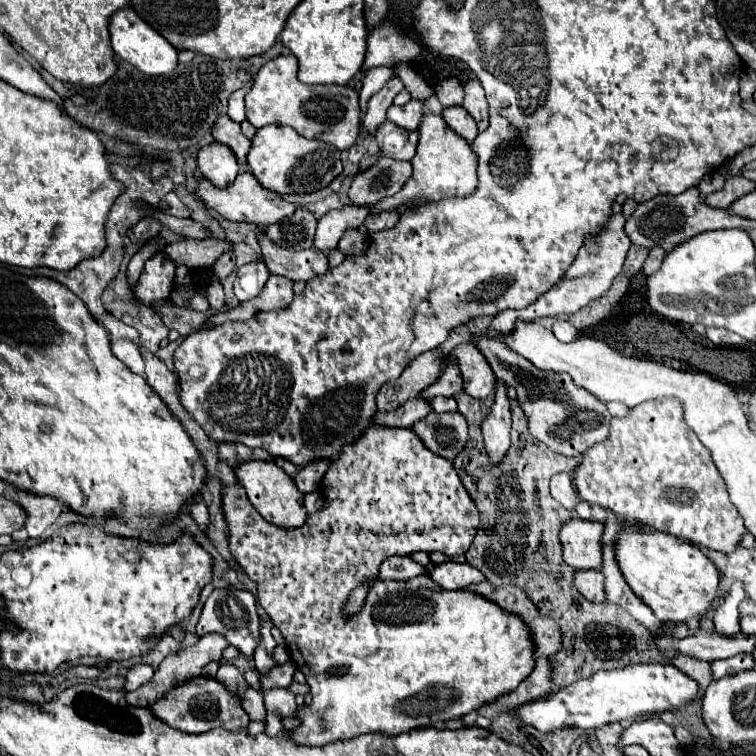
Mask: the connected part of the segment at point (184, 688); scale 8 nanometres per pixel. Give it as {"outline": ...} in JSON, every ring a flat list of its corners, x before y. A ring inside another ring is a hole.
{"outline":[[206,676,192,678,190,682,184,682,182,686,176,686,174,690,166,692,162,696,162,700,158,700,150,706,150,710,164,724,168,724,176,730,188,732,188,734,202,734,212,728,226,728,226,730,234,732,234,730,246,728,250,722,246,712,240,706,240,698,234,696,232,692,228,692,218,680,206,678]]}

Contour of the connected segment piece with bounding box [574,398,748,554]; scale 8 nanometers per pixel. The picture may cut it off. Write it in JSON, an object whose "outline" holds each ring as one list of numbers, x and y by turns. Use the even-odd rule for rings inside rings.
{"outline":[[672,398,644,402,642,406,632,408,628,416,612,418,608,440,592,446,584,454,582,464,576,468,574,486,580,498,590,504,608,508,628,520,644,522,654,530,668,532,700,548,730,554,730,550,734,550,748,532,744,518,738,514,738,510,734,510,734,504,728,498,730,494,726,494,726,484,712,462,710,450,684,424,680,402]]}

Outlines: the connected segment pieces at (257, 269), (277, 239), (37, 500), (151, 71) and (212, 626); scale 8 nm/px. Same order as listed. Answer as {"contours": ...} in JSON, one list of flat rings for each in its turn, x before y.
{"contours":[[[256,260,250,264,244,264,242,268,238,268,236,280,234,280,234,294,240,302,244,300,252,300,254,296,260,294,262,286,266,284,270,272,266,268,264,262]],[[298,208,292,216,268,226,264,232,276,246,308,250,314,242,314,230,316,218,312,216,312,212,306,208]],[[16,488,16,502,26,510,24,528,30,538,38,538,62,512,62,502,52,496,38,496]],[[132,8,118,10,110,18,110,28,108,30,110,30,114,52,122,60,132,64,134,68,142,70,142,74,162,76,162,74,170,74,178,66,178,50,174,46,170,46,170,42,166,42,166,38,162,38,152,26,148,26]],[[216,588,208,596,208,600,202,608,196,632,198,632,198,636,204,636,208,632,224,634,232,646,240,648,240,652,244,652,246,656,252,656,254,648,260,642,258,626,260,626,260,616,256,612,256,598,250,592,238,590,238,588]]]}

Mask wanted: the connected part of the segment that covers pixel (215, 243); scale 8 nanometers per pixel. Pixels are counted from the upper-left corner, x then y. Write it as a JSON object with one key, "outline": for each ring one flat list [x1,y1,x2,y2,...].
{"outline":[[176,240,164,248,164,256,172,260,174,264,184,264,186,268,200,270,206,266,212,266,224,252,232,250,230,242,220,240]]}

